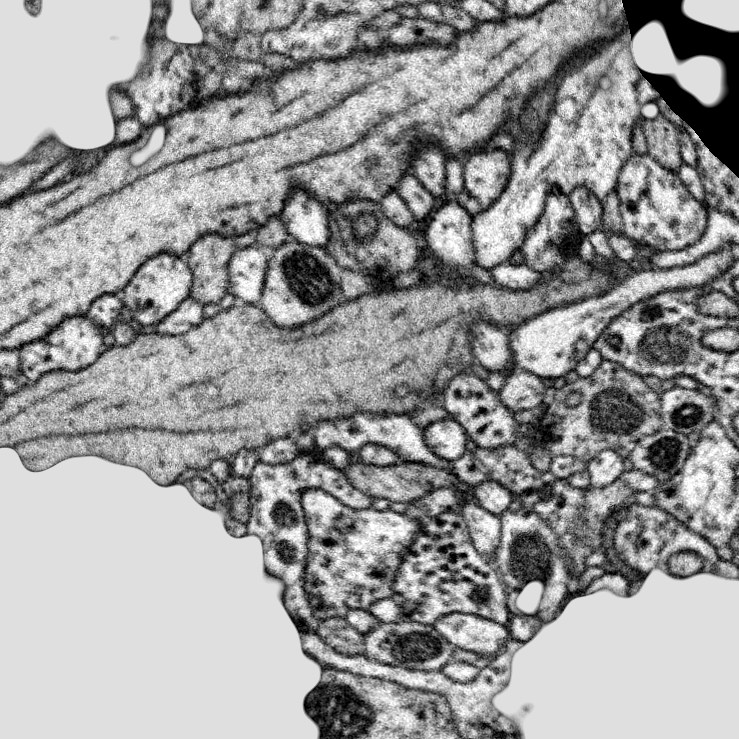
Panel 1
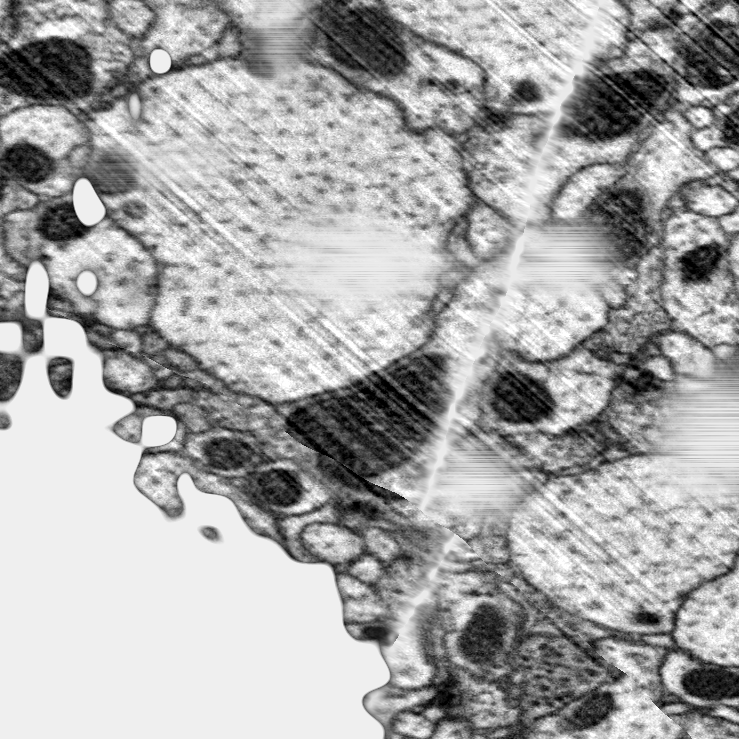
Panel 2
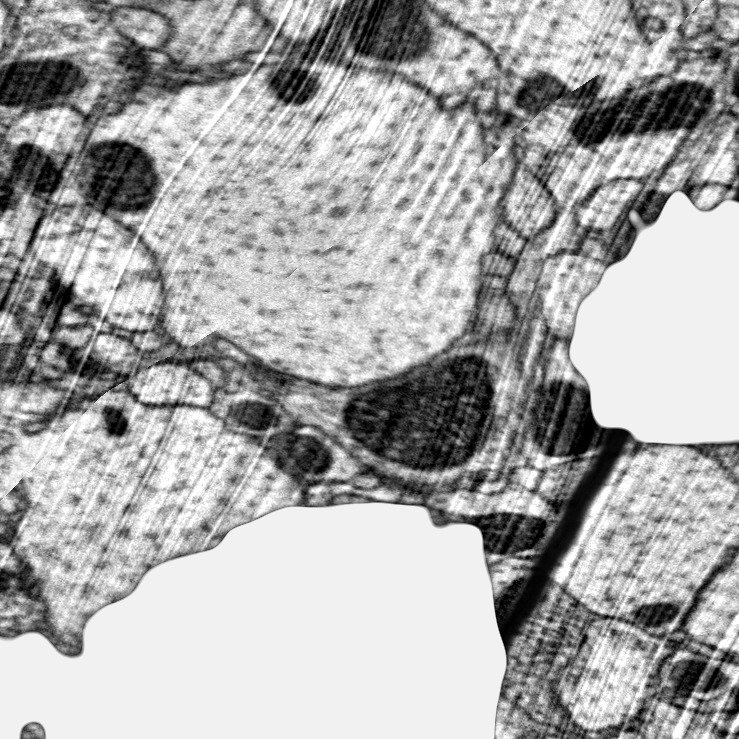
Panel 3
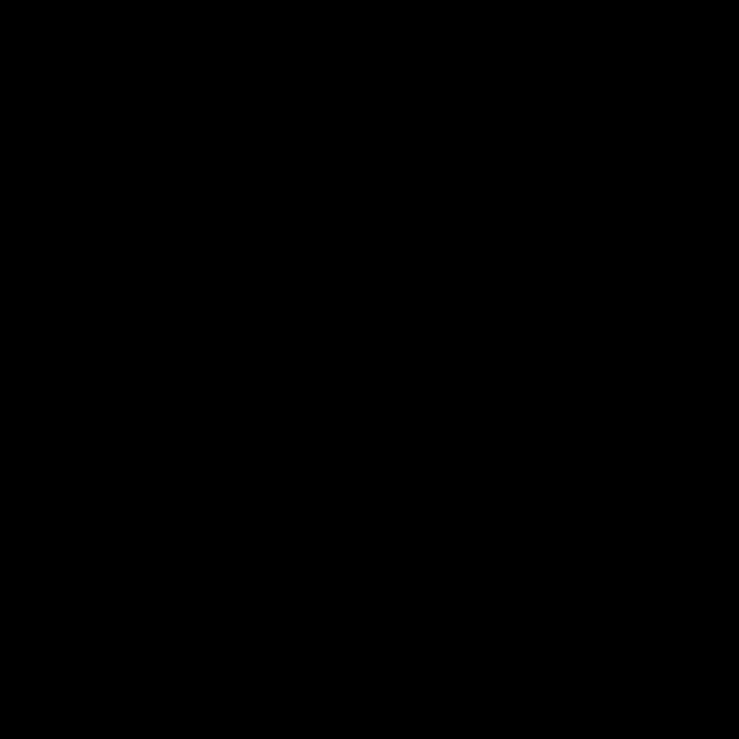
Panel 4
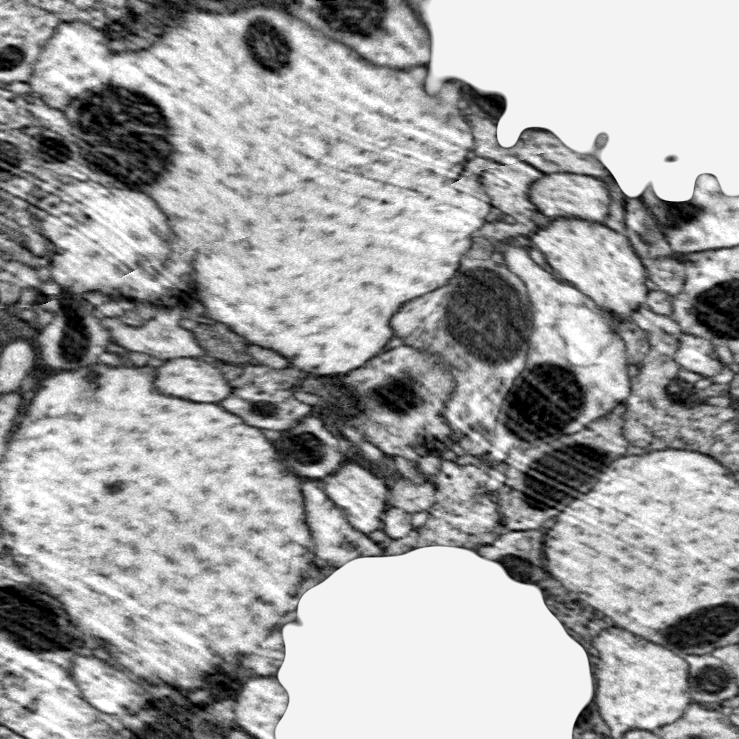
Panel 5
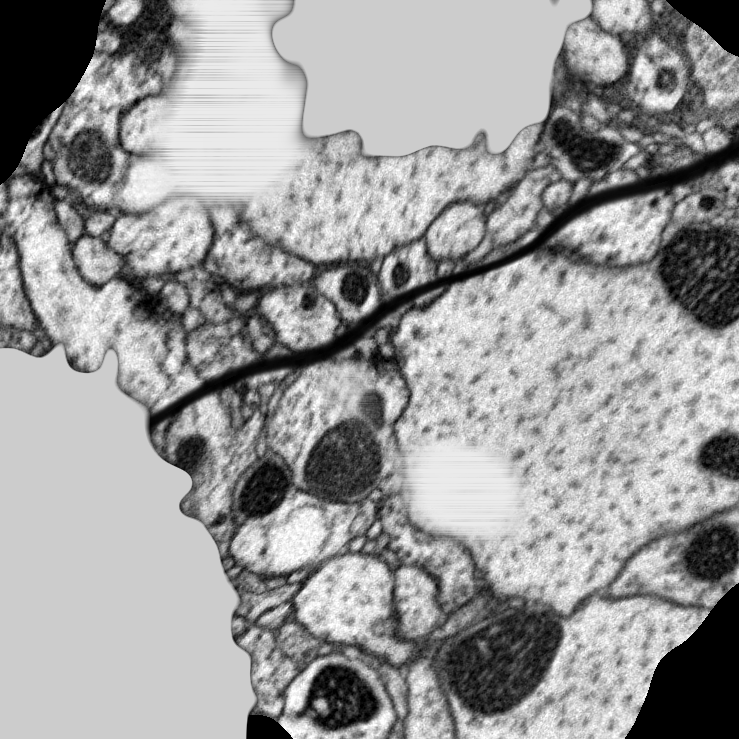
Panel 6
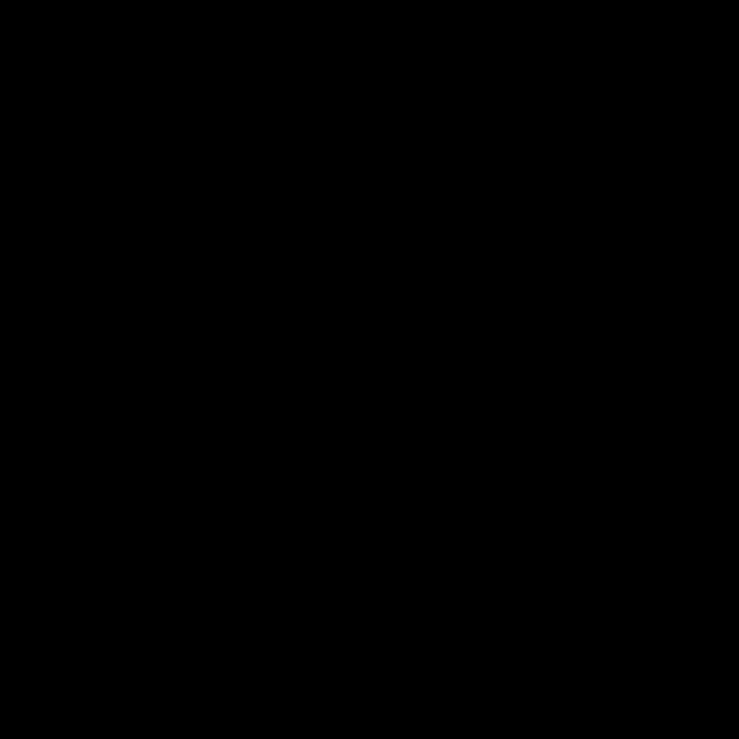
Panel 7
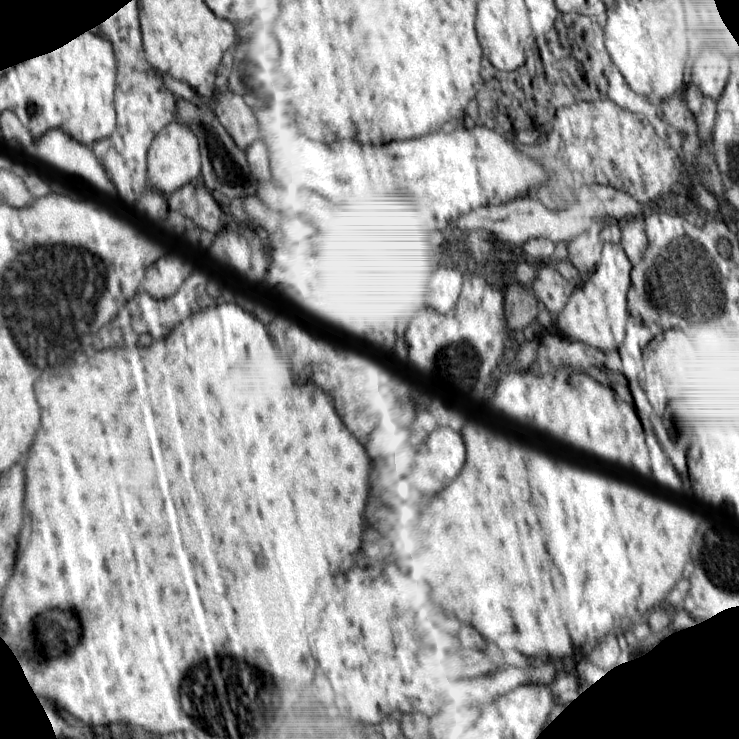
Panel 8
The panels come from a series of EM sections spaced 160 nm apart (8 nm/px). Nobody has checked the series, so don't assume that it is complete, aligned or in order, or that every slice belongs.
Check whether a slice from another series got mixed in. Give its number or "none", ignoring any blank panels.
1

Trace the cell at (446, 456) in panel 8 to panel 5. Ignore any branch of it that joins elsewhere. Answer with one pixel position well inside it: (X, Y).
(200, 382)

